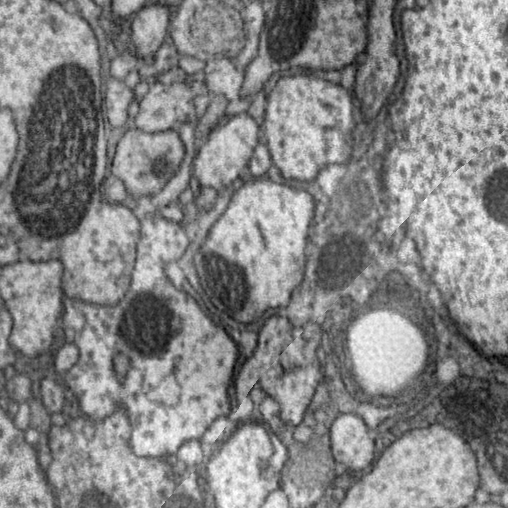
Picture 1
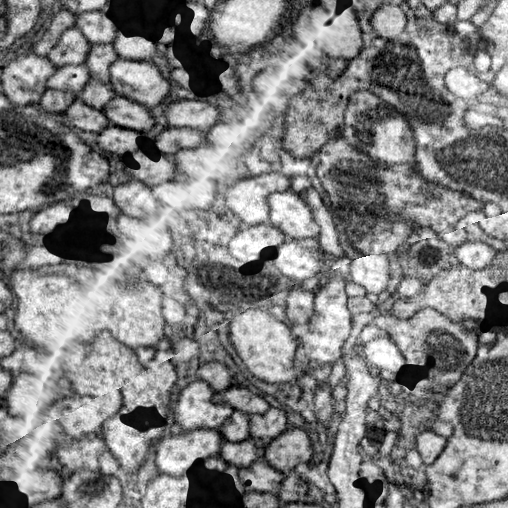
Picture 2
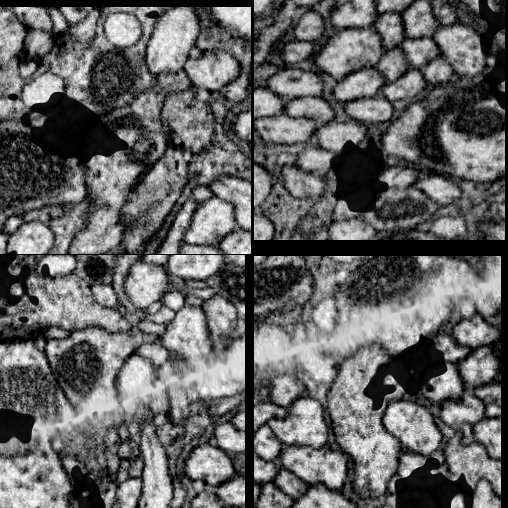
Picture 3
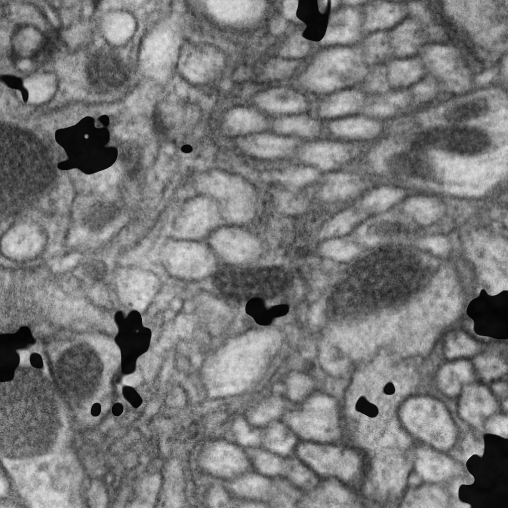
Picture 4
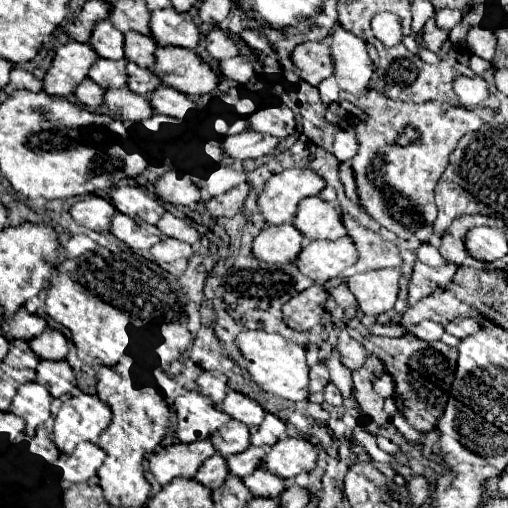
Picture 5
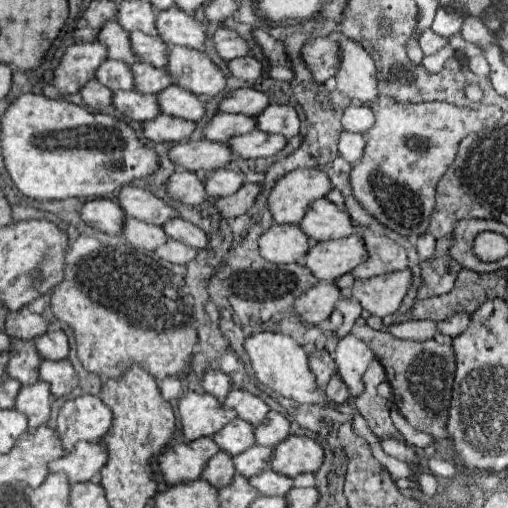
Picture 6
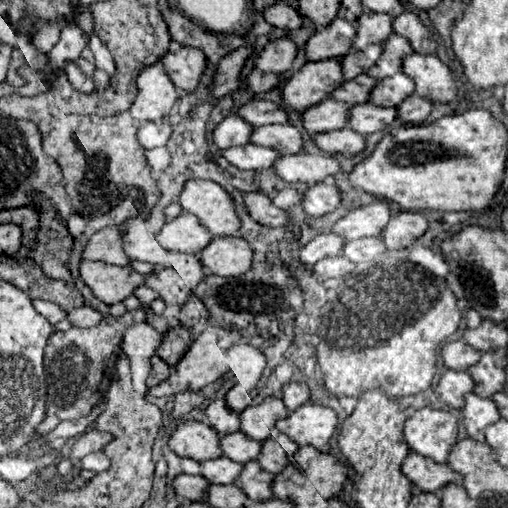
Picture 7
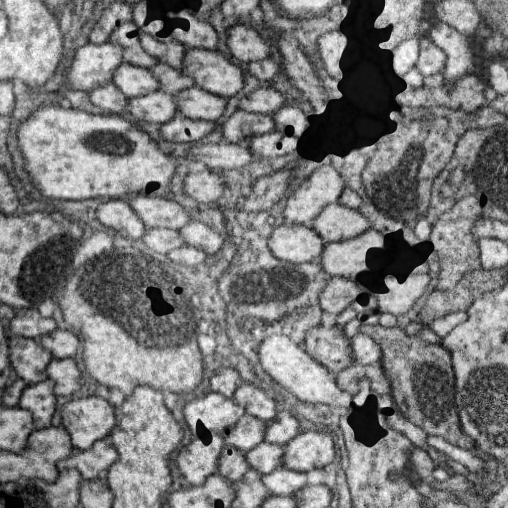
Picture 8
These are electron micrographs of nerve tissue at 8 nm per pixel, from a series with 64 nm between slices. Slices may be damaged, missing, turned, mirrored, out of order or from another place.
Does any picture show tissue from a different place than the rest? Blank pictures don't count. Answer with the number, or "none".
1

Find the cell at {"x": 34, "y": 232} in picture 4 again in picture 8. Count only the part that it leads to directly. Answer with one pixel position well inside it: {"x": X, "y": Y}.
{"x": 495, "y": 254}

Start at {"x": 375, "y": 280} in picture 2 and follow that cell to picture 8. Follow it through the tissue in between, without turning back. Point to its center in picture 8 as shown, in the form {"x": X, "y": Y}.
{"x": 396, "y": 294}

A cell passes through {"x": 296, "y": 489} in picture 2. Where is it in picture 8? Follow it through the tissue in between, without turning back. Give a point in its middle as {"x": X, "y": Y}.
{"x": 312, "y": 499}

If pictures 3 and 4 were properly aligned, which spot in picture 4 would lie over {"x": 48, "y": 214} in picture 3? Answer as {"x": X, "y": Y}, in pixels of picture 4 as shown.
{"x": 41, "y": 210}

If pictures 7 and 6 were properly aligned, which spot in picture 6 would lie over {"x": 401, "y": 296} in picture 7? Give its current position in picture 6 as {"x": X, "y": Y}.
{"x": 115, "y": 284}

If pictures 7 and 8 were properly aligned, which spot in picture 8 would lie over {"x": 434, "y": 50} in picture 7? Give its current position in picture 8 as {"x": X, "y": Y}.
{"x": 82, "y": 38}

